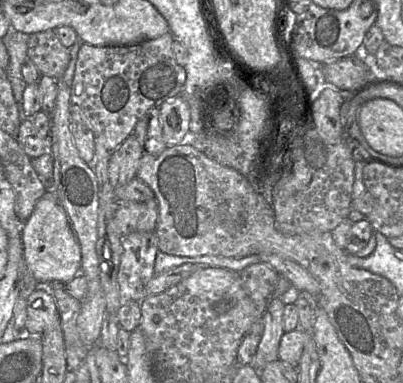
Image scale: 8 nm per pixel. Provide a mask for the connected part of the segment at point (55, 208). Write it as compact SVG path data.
M45 194L22 224L24 259L41 286L49 283L67 282L81 271L81 248L67 214L59 201Z

